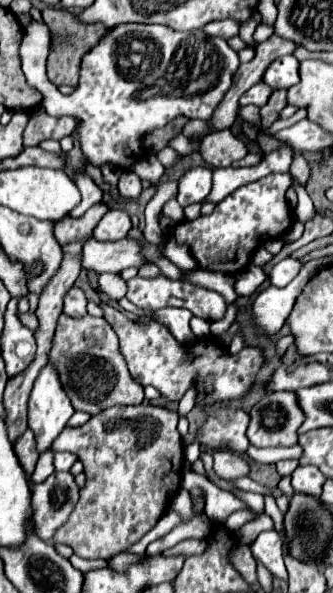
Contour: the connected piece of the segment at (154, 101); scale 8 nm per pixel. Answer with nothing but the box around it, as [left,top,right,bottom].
[19,20,239,168]

